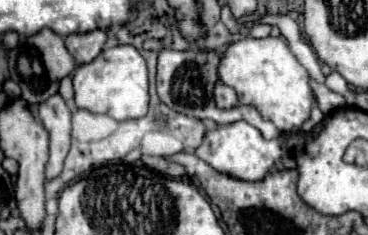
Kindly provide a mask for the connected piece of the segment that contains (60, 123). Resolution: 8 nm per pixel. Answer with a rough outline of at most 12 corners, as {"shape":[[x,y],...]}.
{"shape":[[58,93],[40,105],[50,135],[46,179],[70,149],[70,111]]}

